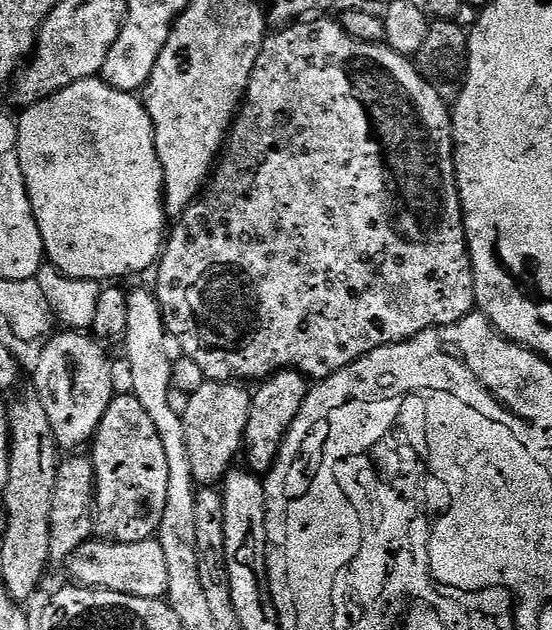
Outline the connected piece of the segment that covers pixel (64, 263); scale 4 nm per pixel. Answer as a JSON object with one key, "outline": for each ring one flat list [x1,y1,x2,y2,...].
{"outline":[[95,77,76,81,62,91,58,91,53,97,43,99,42,102,23,110,21,113,23,115,18,115,16,122,23,172,26,175,27,189,39,223,40,233,43,234,47,260,62,275,67,275,73,279,93,281,122,281,118,279,126,279,129,275,138,275,141,271,148,270,150,266,151,270,163,258,164,248,167,246,166,222,168,222,168,216,164,198,166,178,156,153,154,126,150,120,150,114,146,112,145,102,137,94,129,91,118,91,101,78]]}

